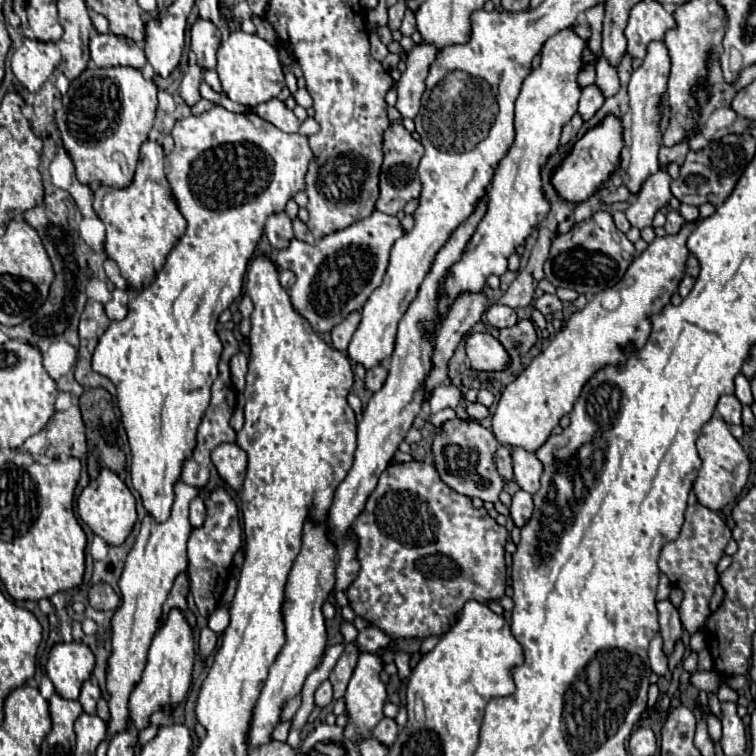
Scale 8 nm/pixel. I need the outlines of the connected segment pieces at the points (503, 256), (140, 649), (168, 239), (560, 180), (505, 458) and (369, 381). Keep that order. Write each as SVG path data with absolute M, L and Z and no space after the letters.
M570 28L554 34L542 48L540 68L532 70L524 80L520 96L514 104L514 144L506 158L500 162L494 180L488 188L488 204L484 218L470 236L460 260L448 268L446 278L438 288L434 330L440 330L450 306L456 302L460 294L482 292L486 288L488 276L502 276L508 268L508 256L512 256L516 248L524 244L524 240L532 234L536 224L548 216L550 202L542 188L542 166L558 150L560 132L578 110L580 86L576 78L584 64L584 46L586 42L578 38Z
M178 480L174 484L174 504L170 518L166 522L156 522L150 514L144 516L140 534L126 558L124 572L120 578L122 602L112 618L112 656L108 660L108 678L106 686L110 692L110 714L112 720L108 724L108 732L122 732L128 718L128 696L132 688L140 682L142 670L146 666L146 654L150 642L158 630L158 620L162 614L162 604L174 584L174 578L186 570L186 538L190 538L190 522L188 522L188 506L198 496L198 488L184 484Z
M148 140L140 150L132 186L124 190L98 186L94 192L94 210L106 226L106 256L116 262L122 278L134 292L140 292L156 278L158 270L162 270L166 262L166 254L170 254L174 242L178 242L186 232L186 220L170 196L164 168L162 146Z
M606 116L596 128L588 130L572 148L572 152L566 156L566 160L554 170L552 184L558 190L558 194L568 202L584 202L588 200L600 186L610 178L610 174L616 170L620 152L624 146L622 138L622 122L616 116Z
M500 446L496 452L496 466L498 472L504 480L512 480L512 458L510 458L510 448Z
M380 364L380 366L374 366L374 368L370 368L370 370L366 370L364 388L370 390L370 392L378 392L380 386L384 384L386 376L388 376L388 370L386 370L386 366L382 366L382 364Z

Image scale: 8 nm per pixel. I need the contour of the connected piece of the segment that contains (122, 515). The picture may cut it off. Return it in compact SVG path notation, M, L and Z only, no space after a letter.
M102 470L96 480L92 480L82 494L78 496L78 514L84 524L90 526L90 530L100 536L108 546L120 546L128 538L128 534L134 528L136 522L136 504L132 492L126 488L126 484L110 470Z

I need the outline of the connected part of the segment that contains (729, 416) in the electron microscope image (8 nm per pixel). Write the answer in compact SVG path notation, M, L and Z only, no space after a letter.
M722 396L718 402L718 414L726 424L740 424L742 418L742 404L736 396Z

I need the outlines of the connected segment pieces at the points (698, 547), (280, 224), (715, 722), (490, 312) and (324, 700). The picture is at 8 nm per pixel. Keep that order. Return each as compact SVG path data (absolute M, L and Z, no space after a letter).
M694 504L694 506L686 508L686 520L684 520L680 538L674 542L668 542L662 550L658 566L660 566L662 574L668 576L670 584L684 592L678 612L680 612L682 626L690 634L704 628L708 616L712 614L710 598L714 594L714 586L718 584L716 564L724 556L724 548L730 538L732 538L730 528L724 524L724 520L716 512L704 508L702 504Z
M286 212L272 214L268 218L268 222L266 222L266 236L268 236L270 244L276 250L284 250L290 244L290 238L294 238L294 232L292 232L292 222L286 216Z
M708 712L708 714L706 714L706 724L708 724L708 734L710 734L710 738L712 738L714 742L718 742L718 740L720 740L720 736L722 736L720 720L718 720L712 712Z
M504 304L488 306L486 320L488 320L490 326L496 326L496 328L508 328L508 326L514 326L518 322L516 312L510 306L504 306Z
M328 680L318 686L318 690L316 690L316 694L314 694L314 702L316 702L316 706L320 706L320 708L332 704L332 684L330 684Z

